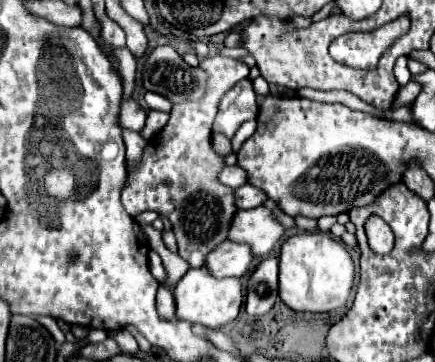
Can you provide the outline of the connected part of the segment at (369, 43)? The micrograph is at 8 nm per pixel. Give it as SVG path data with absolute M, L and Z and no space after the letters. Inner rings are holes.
M400 16L396 22L388 22L388 24L380 26L378 30L372 30L372 32L350 32L341 35L330 44L330 56L336 62L350 66L350 68L356 68L356 70L376 70L380 56L384 56L388 46L392 46L400 36L404 36L404 32L408 32L408 28L410 28L410 18Z

